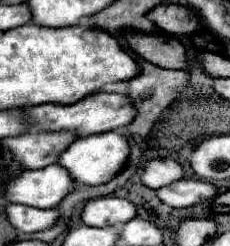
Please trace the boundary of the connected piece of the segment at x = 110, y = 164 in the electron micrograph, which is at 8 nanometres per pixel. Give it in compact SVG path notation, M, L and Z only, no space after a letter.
M111 131L111 133L103 133L103 135L91 135L87 139L75 139L71 143L71 147L67 147L67 151L63 151L59 155L57 163L69 171L71 179L77 185L87 185L87 183L103 185L121 171L127 157L129 157L127 139L123 139L123 135L119 131Z

